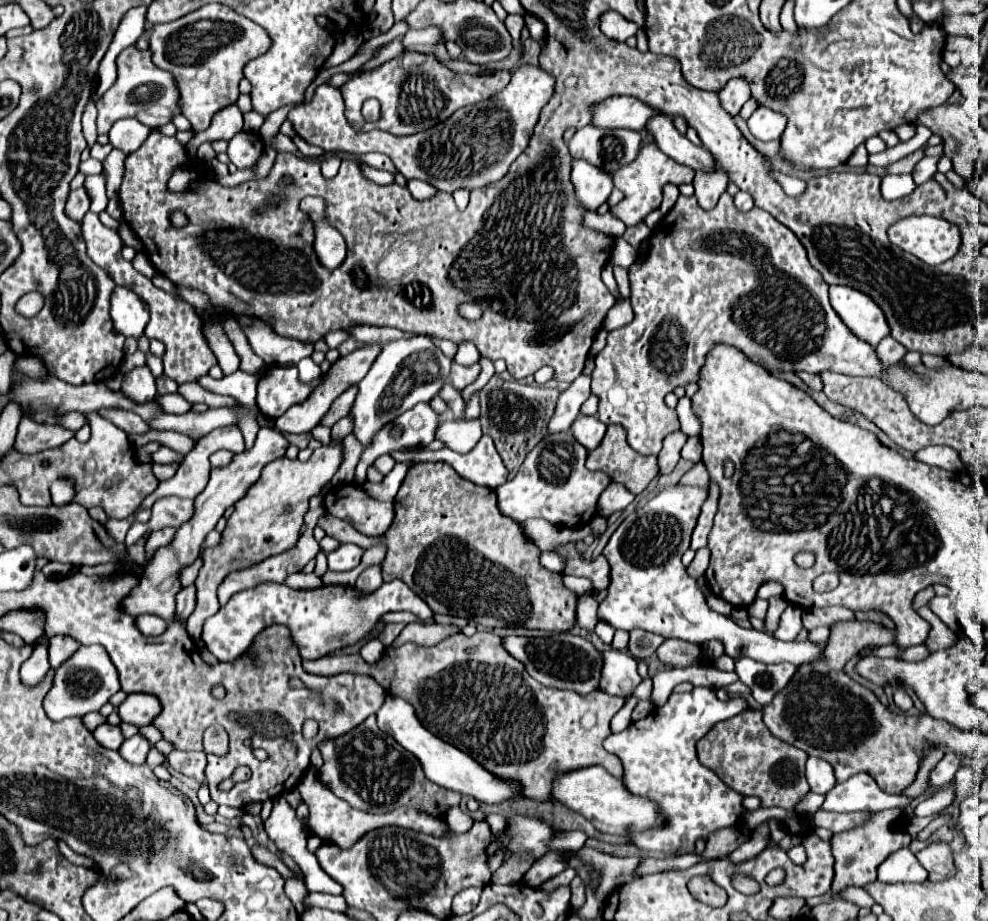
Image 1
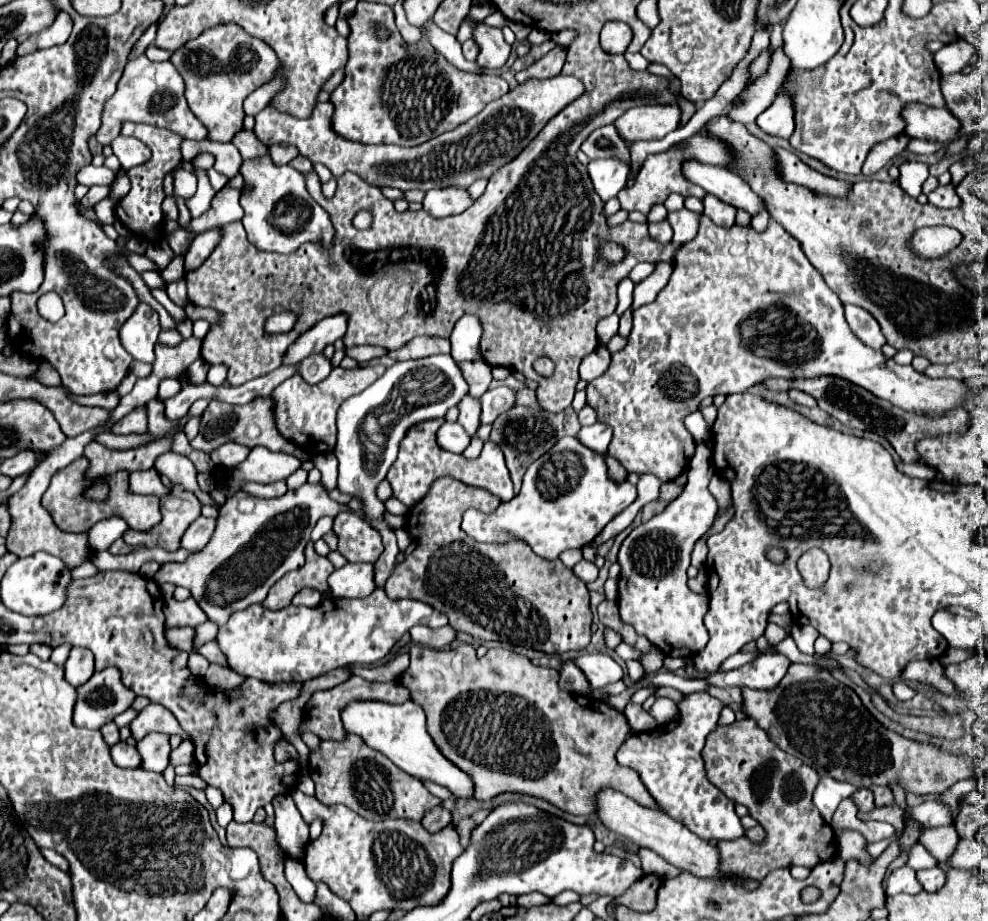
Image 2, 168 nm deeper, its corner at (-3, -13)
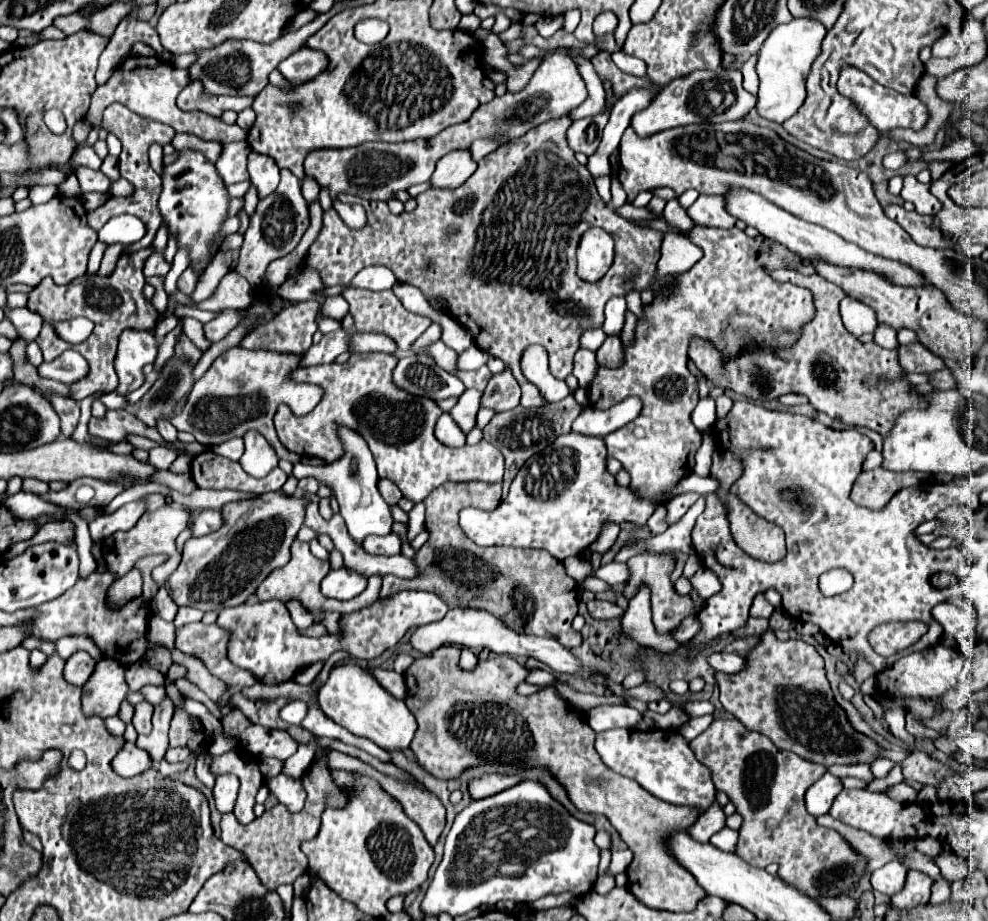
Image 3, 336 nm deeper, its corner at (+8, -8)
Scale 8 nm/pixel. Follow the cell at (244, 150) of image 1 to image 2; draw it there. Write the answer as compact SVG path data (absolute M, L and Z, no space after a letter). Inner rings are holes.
M270 157L256 161L244 161L242 165L244 183L250 185L250 193L242 195L240 205L244 209L244 229L248 241L260 251L274 253L292 253L304 243L322 243L330 245L334 239L334 227L328 219L328 213L308 195L304 175L290 165L276 167Z

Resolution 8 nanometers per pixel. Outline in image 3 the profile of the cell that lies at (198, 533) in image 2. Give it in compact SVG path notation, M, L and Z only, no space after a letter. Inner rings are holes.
M203 510L201 514L197 514L197 518L193 520L193 526L189 526L193 536L205 536L211 534L215 530L221 528L221 512L217 510Z

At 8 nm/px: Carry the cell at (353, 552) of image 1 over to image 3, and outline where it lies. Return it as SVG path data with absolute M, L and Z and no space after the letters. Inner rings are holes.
M345 566L329 570L321 582L321 592L337 600L351 600L357 594L361 594L365 588L367 588L367 578L363 574L357 574L357 570L349 570Z

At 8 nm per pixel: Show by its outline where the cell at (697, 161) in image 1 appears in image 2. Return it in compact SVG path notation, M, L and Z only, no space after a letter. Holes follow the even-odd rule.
M688 161L684 163L684 175L692 183L700 185L706 193L712 193L724 203L750 213L750 217L754 217L760 211L768 211L762 197L758 197L750 189L750 185L744 179L740 179L740 175L730 173L724 167Z

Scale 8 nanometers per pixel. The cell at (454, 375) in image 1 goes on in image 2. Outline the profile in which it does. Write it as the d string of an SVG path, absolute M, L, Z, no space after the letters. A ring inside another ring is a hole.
M484 359L460 361L458 367L460 367L466 383L470 385L470 395L482 397L488 391L490 381L492 381L492 367Z

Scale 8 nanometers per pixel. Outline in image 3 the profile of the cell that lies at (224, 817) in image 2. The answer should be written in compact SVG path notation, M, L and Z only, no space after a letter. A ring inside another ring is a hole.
M221 776L215 782L213 788L213 796L215 796L215 808L219 812L231 812L235 806L235 798L237 798L237 788L239 788L239 780L233 776Z

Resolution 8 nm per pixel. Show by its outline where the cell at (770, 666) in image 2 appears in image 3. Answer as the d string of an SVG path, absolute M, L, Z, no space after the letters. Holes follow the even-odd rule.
M727 652L711 654L711 656L709 656L709 664L711 664L715 670L725 672L725 674L739 674L741 670L745 670L745 668L749 666L743 656L727 654Z

